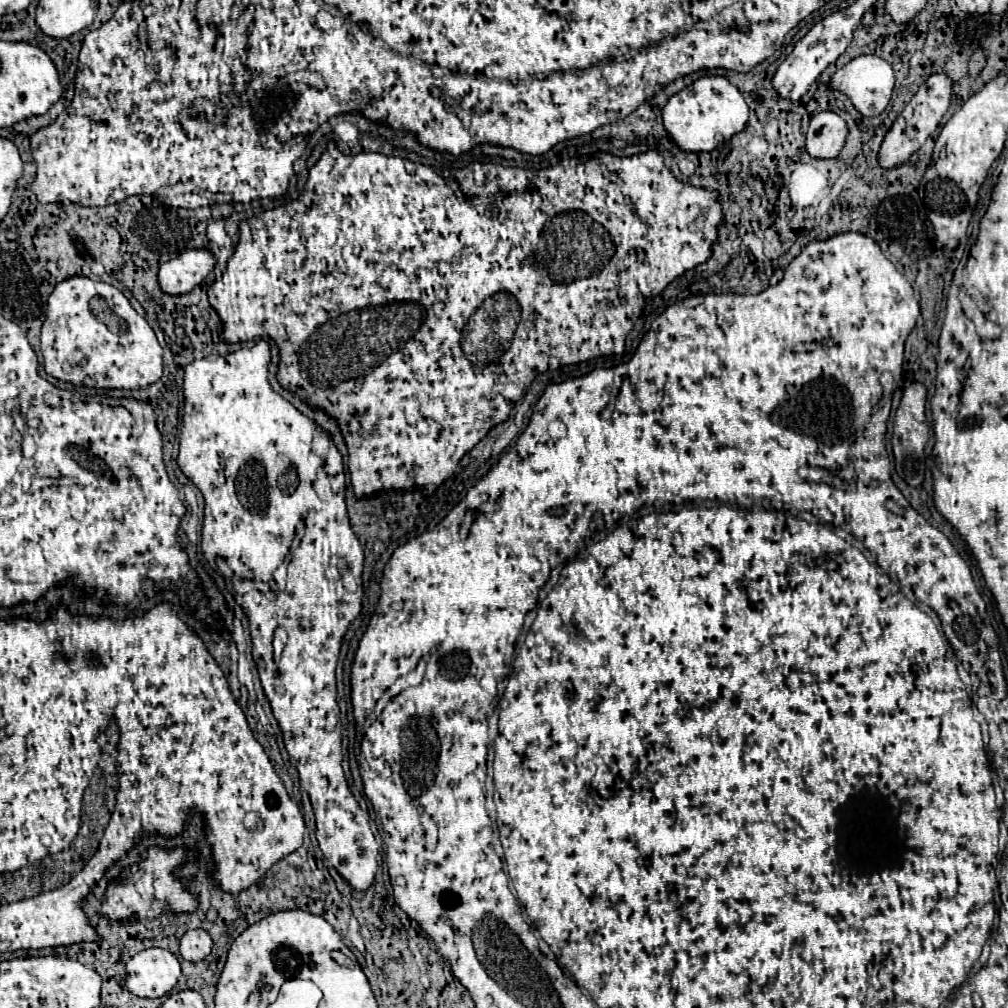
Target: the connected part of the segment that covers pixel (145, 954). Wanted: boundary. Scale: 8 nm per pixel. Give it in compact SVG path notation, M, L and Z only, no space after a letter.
M145 949L127 961L127 989L137 997L163 997L167 995L181 975L181 965L171 951Z

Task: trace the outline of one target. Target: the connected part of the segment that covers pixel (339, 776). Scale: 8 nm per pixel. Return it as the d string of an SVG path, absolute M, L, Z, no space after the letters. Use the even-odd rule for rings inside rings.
M259 341L255 343L253 347L243 347L235 353L229 353L225 357L215 357L215 359L199 359L199 361L193 361L185 367L185 381L183 381L183 391L185 391L185 411L183 411L183 429L181 429L181 437L179 437L179 457L177 457L177 463L181 467L181 471L199 487L199 491L203 493L205 497L205 521L203 521L203 529L201 529L201 547L203 547L203 555L205 559L213 565L215 563L215 557L225 557L229 567L235 571L235 575L239 579L251 579L251 581L269 581L273 579L273 573L277 571L277 567L285 561L289 561L287 565L287 585L285 589L277 595L275 601L269 601L265 593L257 593L255 591L249 591L245 595L237 595L237 603L243 607L247 619L249 619L249 629L251 629L251 641L253 641L253 659L257 663L257 669L259 669L259 677L261 677L261 685L265 689L265 695L271 703L271 709L273 709L273 715L281 727L281 733L283 733L283 741L285 741L285 749L289 753L289 759L291 759L291 765L297 769L299 773L299 781L301 781L301 787L309 793L311 797L311 805L313 805L313 813L315 813L315 819L317 819L317 841L319 841L319 847L325 855L325 859L331 861L331 865L337 869L337 873L357 891L365 891L371 887L373 883L373 877L377 873L377 859L379 859L379 853L381 853L381 847L377 845L373 833L371 833L371 827L369 827L369 815L359 807L357 799L353 797L353 793L349 791L349 785L345 781L345 773L343 773L343 767L341 767L341 761L343 761L343 753L341 753L341 735L333 735L335 727L337 727L337 721L339 721L339 705L337 705L337 685L335 685L335 669L337 669L337 661L339 661L339 649L341 649L341 641L343 641L343 635L347 633L349 625L353 623L353 619L361 613L361 597L363 597L363 585L361 585L361 571L363 571L363 549L361 549L361 543L355 535L355 531L351 529L351 523L349 523L349 517L347 517L347 507L345 507L345 475L343 475L343 465L341 465L341 455L335 447L329 449L329 457L325 461L321 461L319 455L313 453L311 449L311 443L313 443L313 431L315 431L315 423L305 417L303 413L299 413L287 399L283 399L279 393L275 393L269 385L269 379L267 379L267 369L269 369L269 363L271 363L271 351L269 351L269 343L267 341ZM319 467L325 467L325 473L329 477L329 485L331 485L331 495L329 497L321 497L317 491L315 491L315 479L317 479L317 471ZM329 565L335 565L337 569L341 567L347 567L357 583L359 583L359 589L357 593L347 593L341 585L341 579L333 581L333 579L327 579L325 577L325 569ZM277 629L285 629L287 633L287 639L283 641L283 647L281 647L281 653L275 655L275 647L273 647L273 639L275 639L275 631Z

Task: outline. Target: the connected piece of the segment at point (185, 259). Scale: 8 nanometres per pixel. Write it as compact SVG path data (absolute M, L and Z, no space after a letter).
M187 249L159 269L159 285L169 295L181 295L199 285L215 267L217 257L209 249Z

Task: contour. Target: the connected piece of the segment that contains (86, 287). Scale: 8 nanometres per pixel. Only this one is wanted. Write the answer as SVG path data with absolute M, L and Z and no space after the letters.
M77 275L69 277L69 279L57 283L57 287L53 289L53 293L49 295L49 301L47 301L47 319L45 319L43 329L41 329L41 351L43 351L43 367L45 367L45 371L51 377L55 377L55 379L69 381L73 385L81 385L83 377L85 377L85 385L87 387L97 387L97 389L141 389L141 387L153 385L163 375L163 349L161 349L161 345L159 345L159 341L155 337L155 331L145 321L145 317L141 317L131 307L129 299L117 287L113 287L109 283L103 283L103 281L91 281L89 277L77 277Z

